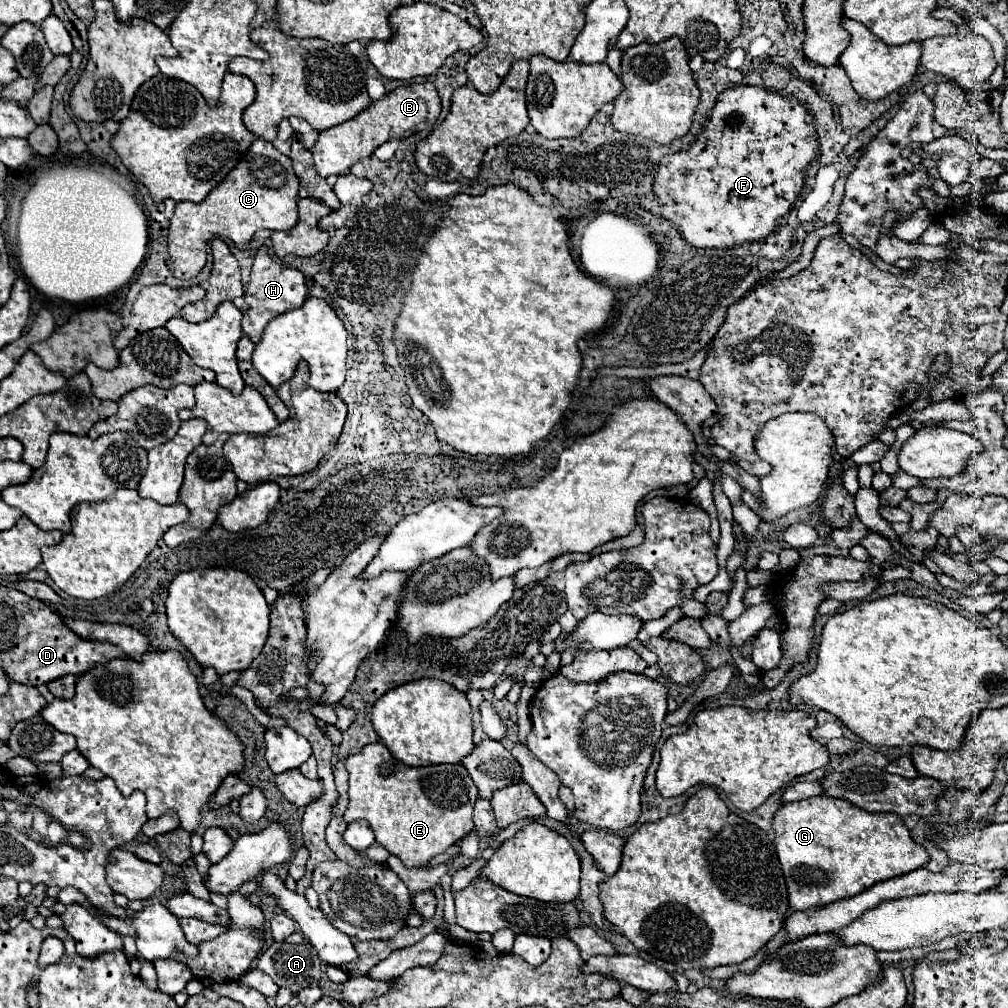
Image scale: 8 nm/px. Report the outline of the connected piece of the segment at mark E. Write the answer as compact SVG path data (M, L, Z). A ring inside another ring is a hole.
M370 743L360 753L346 759L346 769L350 773L348 781L348 809L344 819L348 823L366 819L374 829L376 841L382 843L392 855L400 857L406 867L424 867L434 855L448 851L456 845L468 831L472 831L472 807L478 799L478 789L466 769L460 763L442 763L428 767L408 767L394 759L382 743Z

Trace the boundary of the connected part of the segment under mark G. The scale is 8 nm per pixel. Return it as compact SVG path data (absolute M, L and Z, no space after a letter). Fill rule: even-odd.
M814 797L814 803L808 799L786 803L776 811L772 829L776 833L774 847L788 885L788 905L792 911L808 911L812 907L822 907L854 897L880 881L904 875L928 863L928 853L912 841L910 831L902 819L890 813L862 811L848 805L844 799Z

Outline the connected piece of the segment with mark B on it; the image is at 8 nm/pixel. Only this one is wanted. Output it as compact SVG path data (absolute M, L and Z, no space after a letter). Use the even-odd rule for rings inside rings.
M416 83L416 85L402 85L396 91L388 93L380 101L374 101L368 109L364 109L354 119L330 127L320 133L312 155L314 165L320 177L330 175L344 175L350 167L366 157L370 157L382 143L390 139L406 139L418 131L432 127L440 117L440 97L432 83Z

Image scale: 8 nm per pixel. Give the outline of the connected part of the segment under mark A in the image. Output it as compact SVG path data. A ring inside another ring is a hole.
M290 939L274 941L260 953L256 967L268 973L276 985L288 987L292 993L320 983L322 977L322 961L308 939L300 939L300 943L292 943Z

